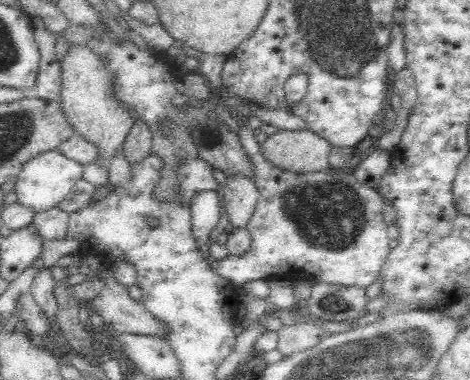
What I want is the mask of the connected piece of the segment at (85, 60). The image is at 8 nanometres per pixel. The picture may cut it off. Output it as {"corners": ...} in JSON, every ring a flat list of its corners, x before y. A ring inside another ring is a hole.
{"corners":[[72,45,61,63,63,83,59,101,62,114,74,132,98,148,94,162,108,166,115,154,123,150,126,136,134,123,129,111,114,98,111,73,105,69,103,61,106,60,101,59,101,55,84,45]]}

